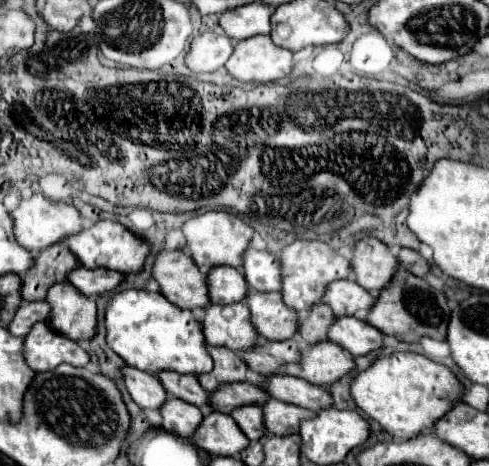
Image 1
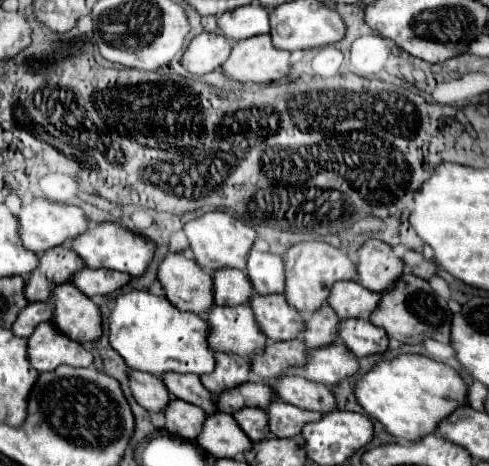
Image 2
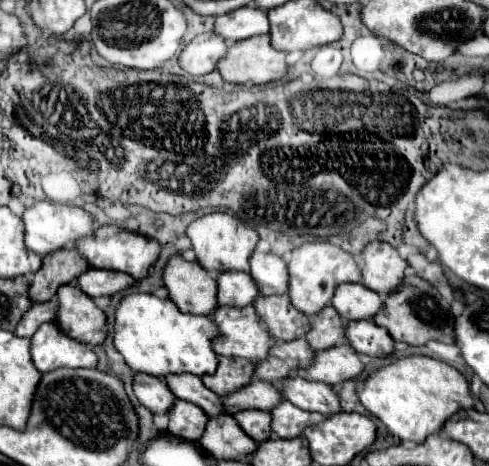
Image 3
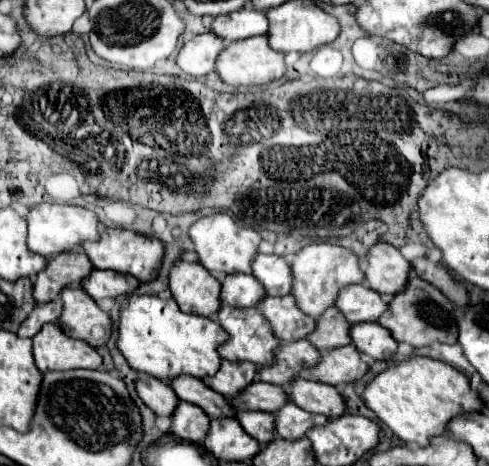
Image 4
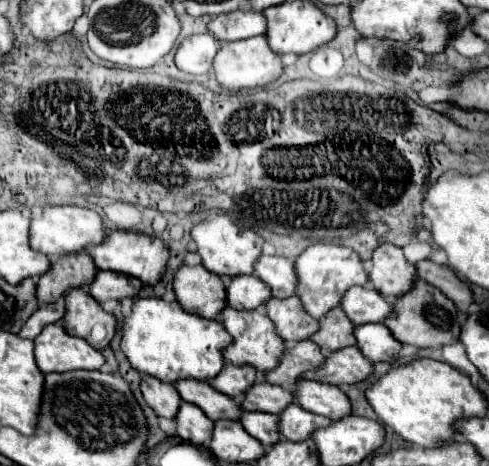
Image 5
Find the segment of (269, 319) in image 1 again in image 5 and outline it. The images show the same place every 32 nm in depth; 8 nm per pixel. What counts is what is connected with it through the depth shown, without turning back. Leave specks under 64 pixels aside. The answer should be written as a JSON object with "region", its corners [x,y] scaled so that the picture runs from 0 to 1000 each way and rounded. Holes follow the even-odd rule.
{"region":[[[556,639],[540,657],[548,682],[564,695],[564,708],[589,738],[605,738],[613,730],[630,730],[638,712],[650,704],[650,687],[630,678],[622,661],[613,661],[613,644],[605,639],[585,639],[569,644]]]}

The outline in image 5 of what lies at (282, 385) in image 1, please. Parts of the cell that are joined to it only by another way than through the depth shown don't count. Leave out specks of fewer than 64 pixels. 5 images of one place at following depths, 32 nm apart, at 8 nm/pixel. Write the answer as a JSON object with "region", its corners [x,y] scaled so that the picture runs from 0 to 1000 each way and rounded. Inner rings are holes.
{"region":[[[613,815],[605,833],[605,863],[622,880],[671,893],[683,906],[720,888],[716,854],[703,845],[699,833],[646,815]]]}

